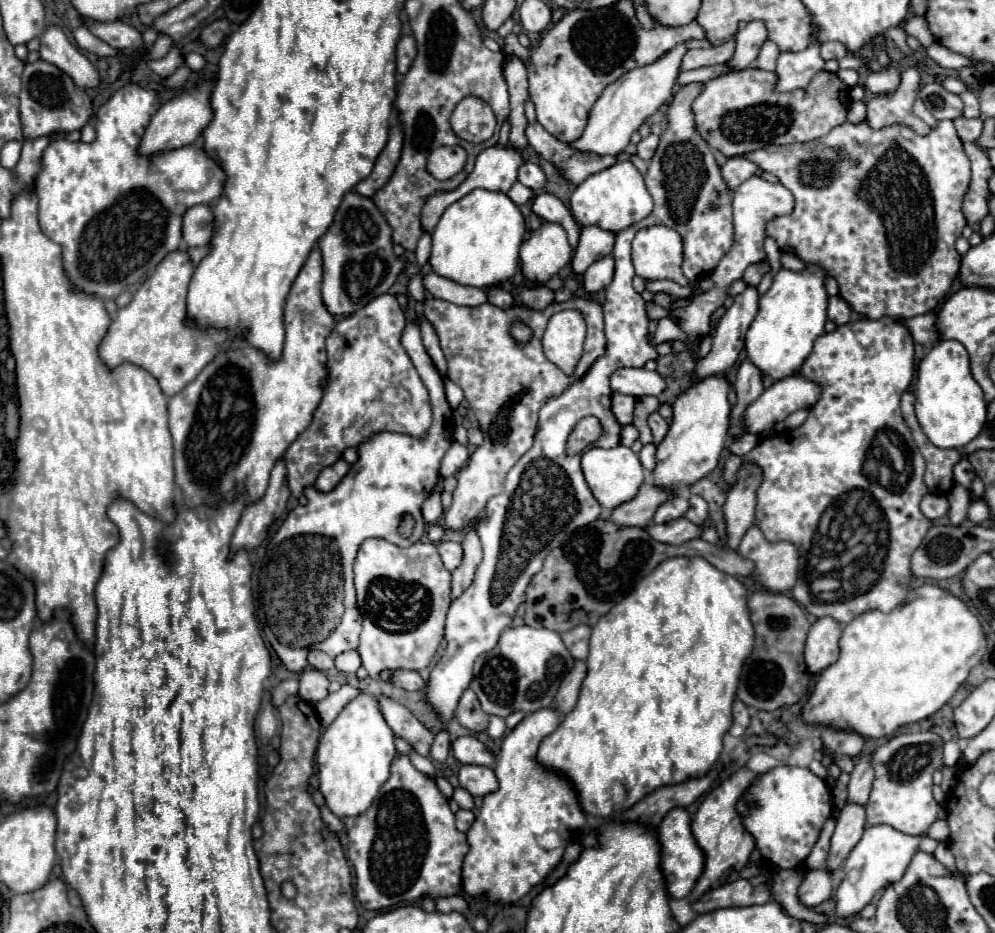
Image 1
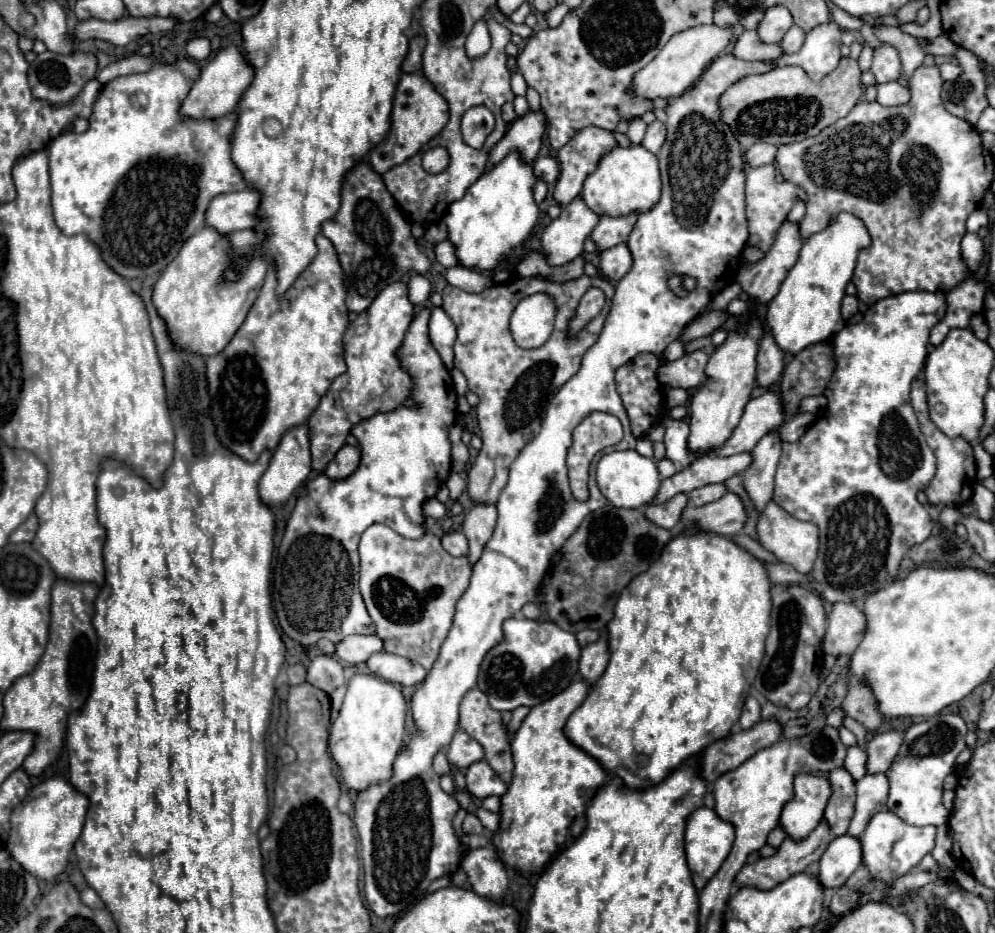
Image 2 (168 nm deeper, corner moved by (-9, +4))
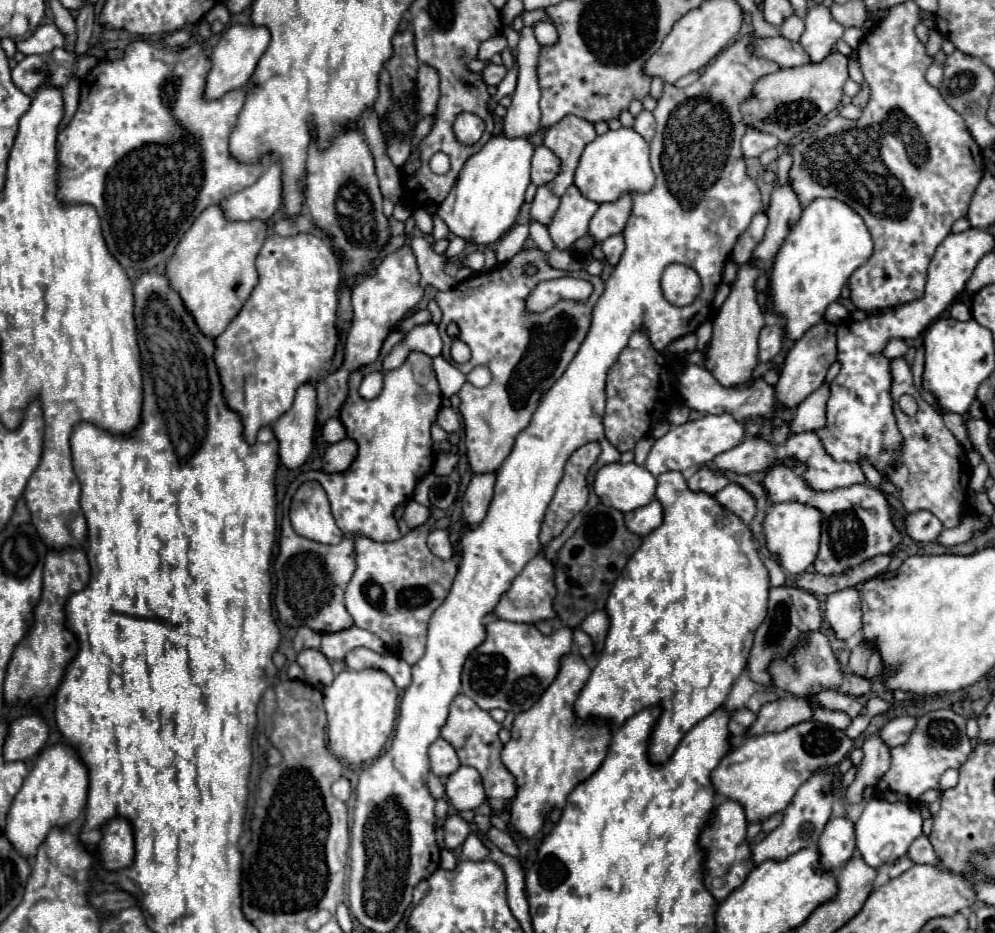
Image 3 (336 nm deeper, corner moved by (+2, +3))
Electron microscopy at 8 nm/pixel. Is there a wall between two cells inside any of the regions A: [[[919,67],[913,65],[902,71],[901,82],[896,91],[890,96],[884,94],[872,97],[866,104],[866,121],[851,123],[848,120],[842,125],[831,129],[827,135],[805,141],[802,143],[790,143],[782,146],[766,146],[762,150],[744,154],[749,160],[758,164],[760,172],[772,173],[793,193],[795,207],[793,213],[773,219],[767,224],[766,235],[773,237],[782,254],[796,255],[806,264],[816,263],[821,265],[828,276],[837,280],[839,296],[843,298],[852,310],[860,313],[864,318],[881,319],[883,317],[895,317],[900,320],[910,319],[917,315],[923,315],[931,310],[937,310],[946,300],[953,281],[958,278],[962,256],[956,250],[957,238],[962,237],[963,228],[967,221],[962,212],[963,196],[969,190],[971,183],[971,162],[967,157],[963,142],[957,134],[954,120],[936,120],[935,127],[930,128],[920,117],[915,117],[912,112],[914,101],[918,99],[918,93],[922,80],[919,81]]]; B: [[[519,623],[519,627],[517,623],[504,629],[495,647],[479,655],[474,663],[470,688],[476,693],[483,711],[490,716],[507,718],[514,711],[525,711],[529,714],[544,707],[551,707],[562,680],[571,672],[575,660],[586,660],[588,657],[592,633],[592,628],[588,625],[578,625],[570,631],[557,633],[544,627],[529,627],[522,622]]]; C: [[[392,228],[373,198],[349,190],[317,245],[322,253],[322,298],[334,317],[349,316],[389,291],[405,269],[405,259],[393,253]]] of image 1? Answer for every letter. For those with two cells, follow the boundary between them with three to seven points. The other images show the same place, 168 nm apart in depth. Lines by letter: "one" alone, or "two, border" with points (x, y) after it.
A: two, border (866, 119), (875, 128), (894, 122), (906, 124), (919, 134), (925, 134), (930, 128)
B: two, border (560, 633), (562, 642), (574, 660)
C: one

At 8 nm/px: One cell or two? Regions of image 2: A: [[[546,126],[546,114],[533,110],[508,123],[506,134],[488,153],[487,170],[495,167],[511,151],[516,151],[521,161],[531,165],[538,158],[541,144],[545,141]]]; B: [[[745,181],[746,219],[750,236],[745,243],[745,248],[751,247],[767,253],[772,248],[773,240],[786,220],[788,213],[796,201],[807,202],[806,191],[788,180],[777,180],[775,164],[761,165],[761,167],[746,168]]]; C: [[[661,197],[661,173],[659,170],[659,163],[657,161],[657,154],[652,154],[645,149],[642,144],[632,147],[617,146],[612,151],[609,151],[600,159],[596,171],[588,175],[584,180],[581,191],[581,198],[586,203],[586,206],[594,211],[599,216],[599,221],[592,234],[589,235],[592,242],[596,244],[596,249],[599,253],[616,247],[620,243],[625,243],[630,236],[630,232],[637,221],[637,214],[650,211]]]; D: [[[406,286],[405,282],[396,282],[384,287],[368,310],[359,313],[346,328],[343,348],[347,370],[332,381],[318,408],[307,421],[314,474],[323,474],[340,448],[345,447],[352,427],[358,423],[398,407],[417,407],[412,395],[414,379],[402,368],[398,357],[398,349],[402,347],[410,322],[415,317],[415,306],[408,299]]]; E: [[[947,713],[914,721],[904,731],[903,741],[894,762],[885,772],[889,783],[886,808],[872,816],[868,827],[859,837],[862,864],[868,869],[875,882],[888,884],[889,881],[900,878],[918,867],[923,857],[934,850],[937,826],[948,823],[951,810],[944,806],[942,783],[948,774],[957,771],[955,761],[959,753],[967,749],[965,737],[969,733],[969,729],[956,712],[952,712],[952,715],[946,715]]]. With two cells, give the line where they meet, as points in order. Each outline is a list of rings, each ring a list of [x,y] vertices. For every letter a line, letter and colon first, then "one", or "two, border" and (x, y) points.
A: one
B: one
C: two, border (637, 213), (630, 212), (623, 215), (604, 214), (599, 217)
D: one
E: two, border (886, 807), (909, 824), (931, 824), (936, 826)

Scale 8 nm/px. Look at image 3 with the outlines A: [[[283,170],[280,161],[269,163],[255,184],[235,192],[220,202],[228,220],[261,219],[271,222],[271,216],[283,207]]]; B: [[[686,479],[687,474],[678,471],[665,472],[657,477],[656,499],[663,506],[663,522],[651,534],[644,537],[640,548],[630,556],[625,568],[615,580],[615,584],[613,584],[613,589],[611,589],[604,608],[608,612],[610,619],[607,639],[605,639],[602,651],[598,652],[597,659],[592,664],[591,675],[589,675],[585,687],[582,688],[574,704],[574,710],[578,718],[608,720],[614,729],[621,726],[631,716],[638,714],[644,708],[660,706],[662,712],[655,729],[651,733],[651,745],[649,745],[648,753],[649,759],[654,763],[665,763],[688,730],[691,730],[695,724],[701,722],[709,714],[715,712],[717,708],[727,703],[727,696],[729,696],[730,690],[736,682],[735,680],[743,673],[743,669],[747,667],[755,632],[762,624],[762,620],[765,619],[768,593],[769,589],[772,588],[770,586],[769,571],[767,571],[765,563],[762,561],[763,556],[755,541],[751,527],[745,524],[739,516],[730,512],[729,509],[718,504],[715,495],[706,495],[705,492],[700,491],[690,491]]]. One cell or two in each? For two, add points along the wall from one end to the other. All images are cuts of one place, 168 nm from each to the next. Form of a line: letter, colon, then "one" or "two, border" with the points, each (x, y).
A: one
B: one

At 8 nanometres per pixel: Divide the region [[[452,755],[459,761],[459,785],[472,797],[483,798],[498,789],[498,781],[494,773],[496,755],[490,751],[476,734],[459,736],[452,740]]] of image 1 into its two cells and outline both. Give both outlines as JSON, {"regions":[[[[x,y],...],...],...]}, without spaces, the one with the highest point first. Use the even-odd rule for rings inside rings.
{"regions":[[[[476,734],[459,736],[452,740],[452,755],[459,765],[473,764],[484,767],[496,766],[496,755],[490,751],[482,741],[476,737]]],[[[466,764],[460,765],[458,772],[460,787],[474,798],[483,798],[498,789],[498,781],[492,767]]]]}

